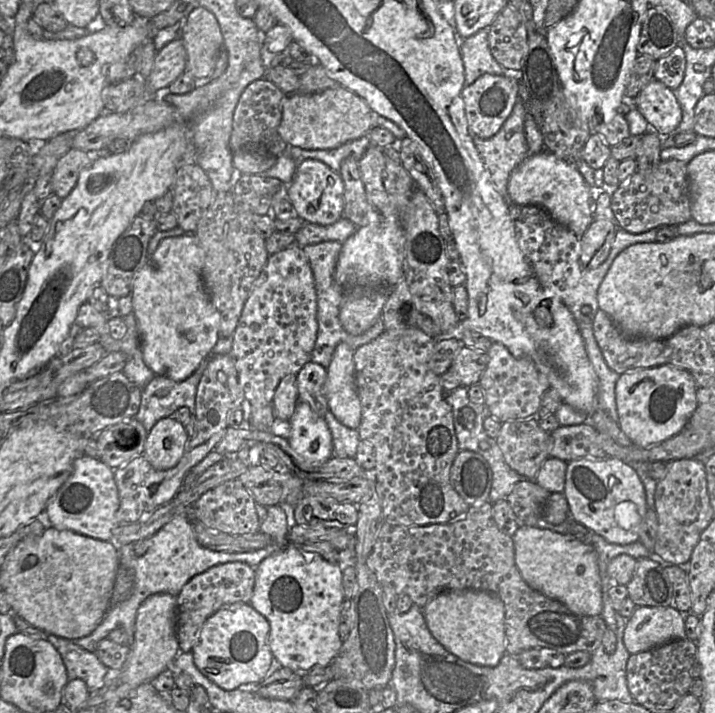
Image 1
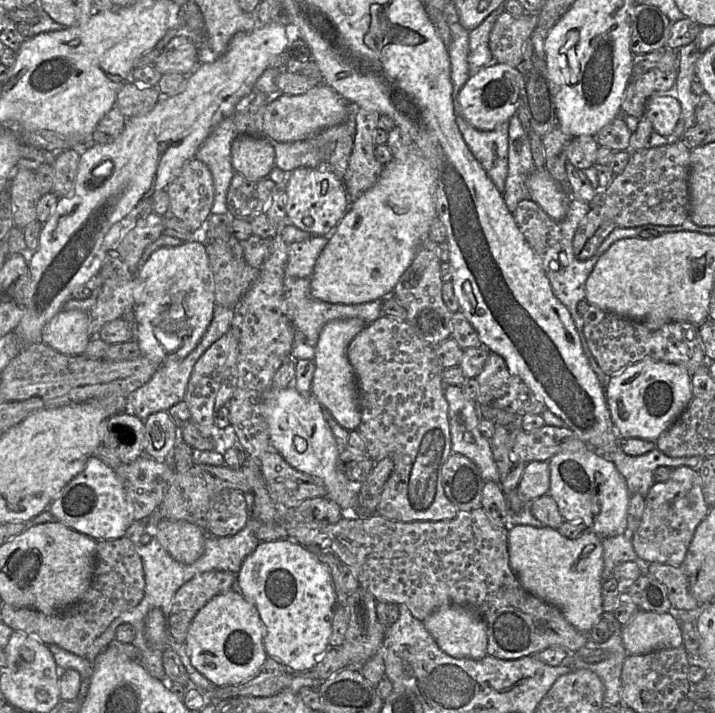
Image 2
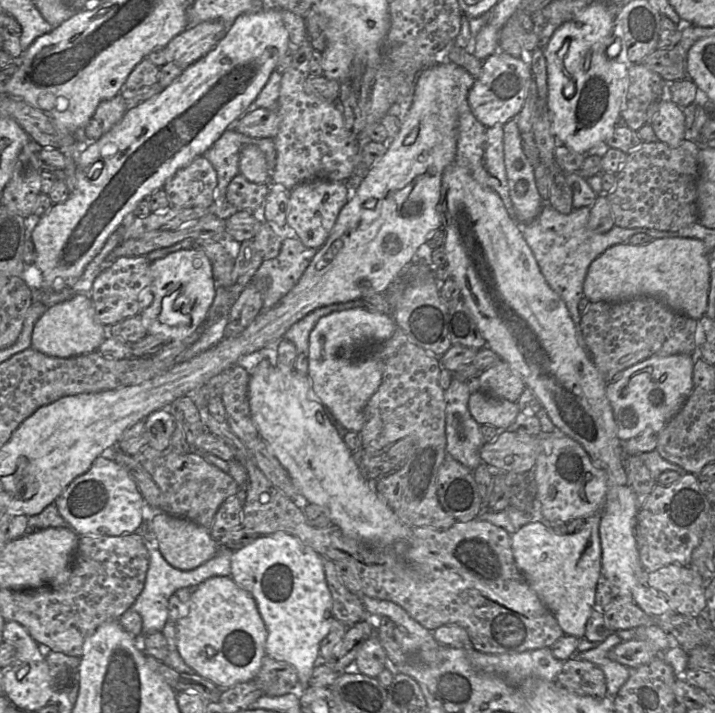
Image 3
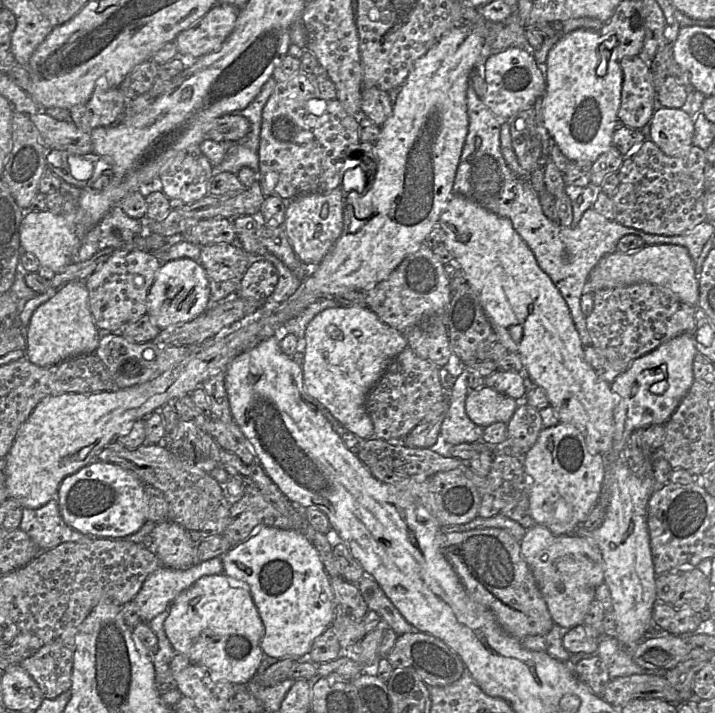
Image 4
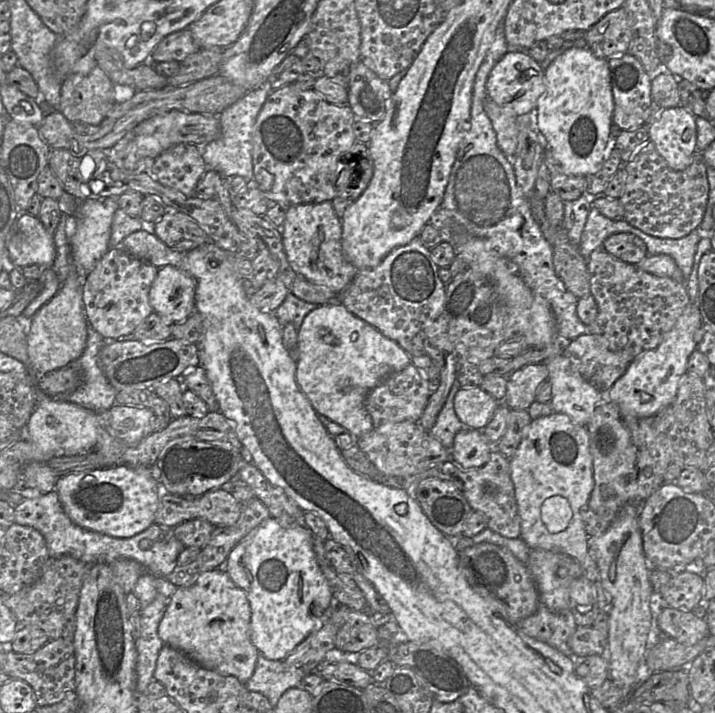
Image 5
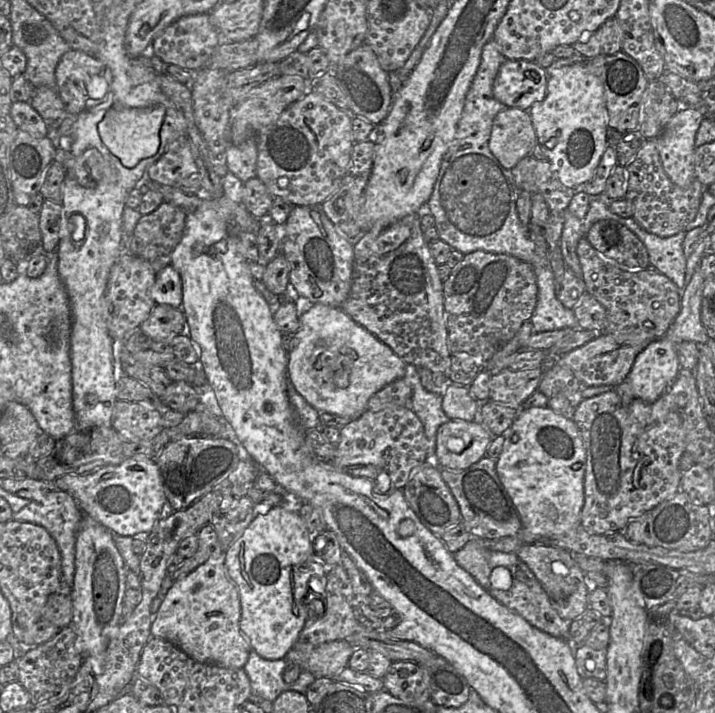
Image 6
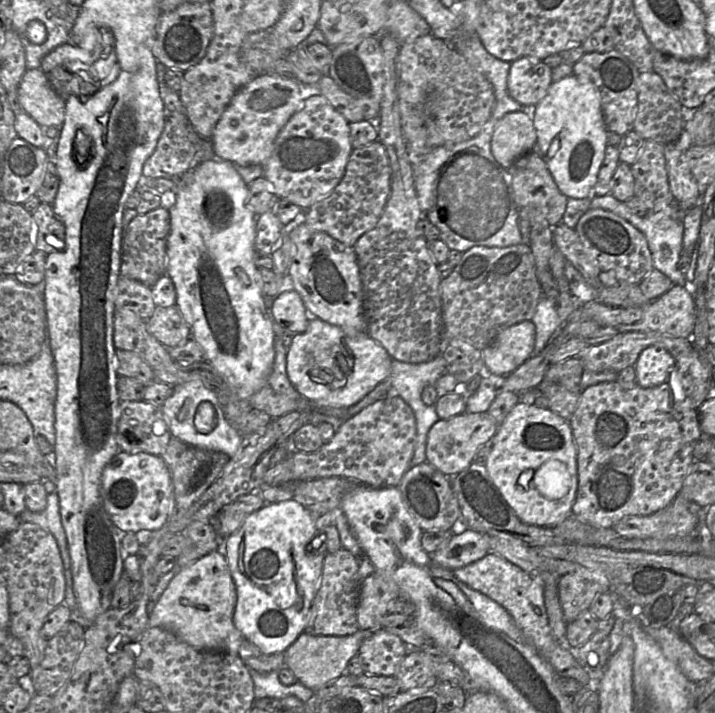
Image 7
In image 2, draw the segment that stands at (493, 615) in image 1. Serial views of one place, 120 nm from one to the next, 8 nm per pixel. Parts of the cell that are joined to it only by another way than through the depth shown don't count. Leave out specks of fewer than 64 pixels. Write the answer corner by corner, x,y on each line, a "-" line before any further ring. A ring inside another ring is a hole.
443,606
422,621
439,648
455,658
481,659
487,655
487,625
475,611

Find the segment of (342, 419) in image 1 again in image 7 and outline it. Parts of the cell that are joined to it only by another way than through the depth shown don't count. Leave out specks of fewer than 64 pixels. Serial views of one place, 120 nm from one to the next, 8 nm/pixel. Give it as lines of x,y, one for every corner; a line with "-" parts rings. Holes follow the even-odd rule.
309,317
307,330
295,334
287,348
286,370
297,392
315,408
349,408
390,378
392,358
367,333
349,336
338,326

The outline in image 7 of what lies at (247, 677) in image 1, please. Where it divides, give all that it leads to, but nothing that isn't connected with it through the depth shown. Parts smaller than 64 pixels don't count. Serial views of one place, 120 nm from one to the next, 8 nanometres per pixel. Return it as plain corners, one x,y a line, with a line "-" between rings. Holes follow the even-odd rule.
214,550
172,578
149,615
149,626
169,629
198,650
239,655
244,637
233,621
235,606
236,587
227,559

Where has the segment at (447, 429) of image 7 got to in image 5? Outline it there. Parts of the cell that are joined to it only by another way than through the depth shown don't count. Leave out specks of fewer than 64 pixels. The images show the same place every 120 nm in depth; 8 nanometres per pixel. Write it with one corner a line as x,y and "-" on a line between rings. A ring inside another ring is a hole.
464,427
455,438
451,449
452,460
463,469
480,468
487,463
494,445
486,439
482,430

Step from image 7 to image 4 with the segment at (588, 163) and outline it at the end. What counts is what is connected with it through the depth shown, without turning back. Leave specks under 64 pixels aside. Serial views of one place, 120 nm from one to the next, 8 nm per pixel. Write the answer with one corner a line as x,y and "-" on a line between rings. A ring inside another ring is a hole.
584,29
564,34
549,51
543,65
546,81
543,124
553,142
571,162
593,163
612,147
623,83
617,50
611,53
605,75
597,75
598,48
609,34
601,36
598,31

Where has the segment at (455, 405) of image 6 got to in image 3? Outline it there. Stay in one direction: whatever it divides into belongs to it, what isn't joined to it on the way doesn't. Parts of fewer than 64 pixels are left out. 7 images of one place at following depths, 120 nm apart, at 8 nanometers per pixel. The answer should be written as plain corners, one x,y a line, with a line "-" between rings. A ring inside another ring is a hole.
483,391
470,395
468,408
478,424
492,425
497,429
507,429
519,412
517,403
494,397

